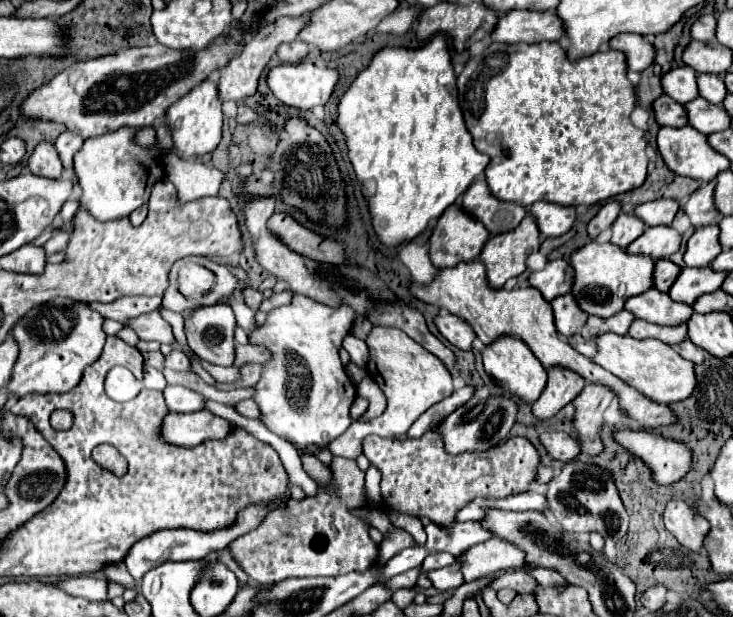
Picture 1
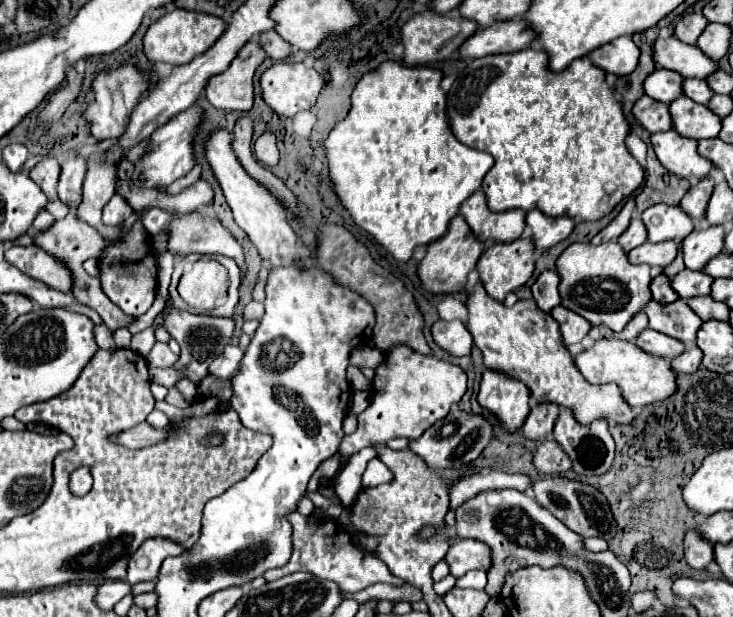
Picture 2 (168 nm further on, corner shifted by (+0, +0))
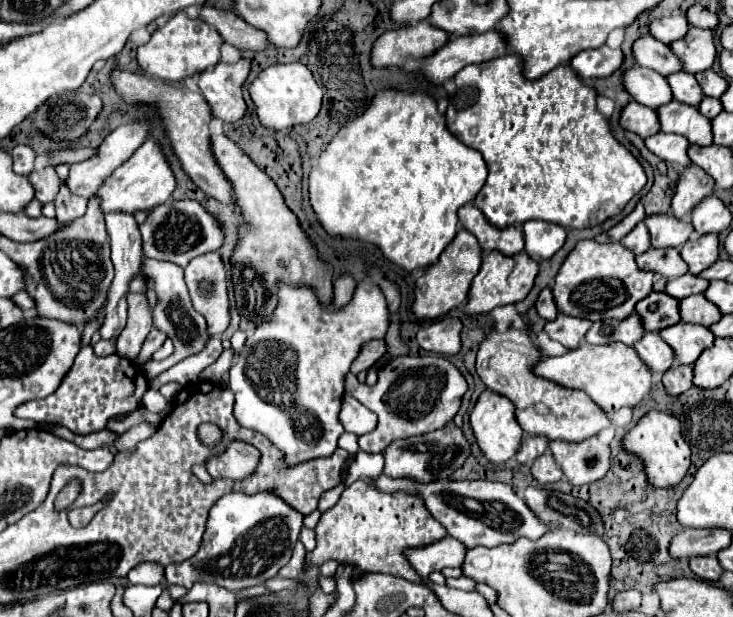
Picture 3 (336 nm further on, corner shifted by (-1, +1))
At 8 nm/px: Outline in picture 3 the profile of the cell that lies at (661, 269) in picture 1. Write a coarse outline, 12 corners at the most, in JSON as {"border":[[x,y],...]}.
{"border":[[651,292],[635,308],[647,330],[681,320],[679,300]]}

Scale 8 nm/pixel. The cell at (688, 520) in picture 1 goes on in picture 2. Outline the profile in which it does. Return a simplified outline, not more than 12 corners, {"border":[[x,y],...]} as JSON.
{"border":[[686,533],[686,563],[704,571],[714,561],[714,545]]}

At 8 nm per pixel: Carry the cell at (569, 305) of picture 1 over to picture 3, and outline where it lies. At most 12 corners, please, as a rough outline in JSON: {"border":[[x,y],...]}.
{"border":[[559,312],[545,324],[551,340],[577,348],[593,322]]}

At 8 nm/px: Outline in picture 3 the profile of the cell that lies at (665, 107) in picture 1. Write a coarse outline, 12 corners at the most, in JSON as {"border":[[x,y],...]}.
{"border":[[631,100],[621,126],[647,138],[659,132],[659,116]]}

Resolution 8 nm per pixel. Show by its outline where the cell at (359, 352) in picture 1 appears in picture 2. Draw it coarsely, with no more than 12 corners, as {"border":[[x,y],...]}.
{"border":[[358,367],[348,369],[352,389],[370,391],[371,381]]}

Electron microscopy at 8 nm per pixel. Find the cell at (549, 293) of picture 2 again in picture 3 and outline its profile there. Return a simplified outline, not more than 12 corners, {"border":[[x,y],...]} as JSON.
{"border":[[543,288],[535,308],[541,318],[555,320],[555,306],[551,288]]}

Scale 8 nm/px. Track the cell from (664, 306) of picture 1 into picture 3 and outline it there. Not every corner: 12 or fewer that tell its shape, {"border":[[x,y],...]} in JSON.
{"border":[[683,320],[659,334],[679,364],[693,364],[715,340],[709,328]]}

